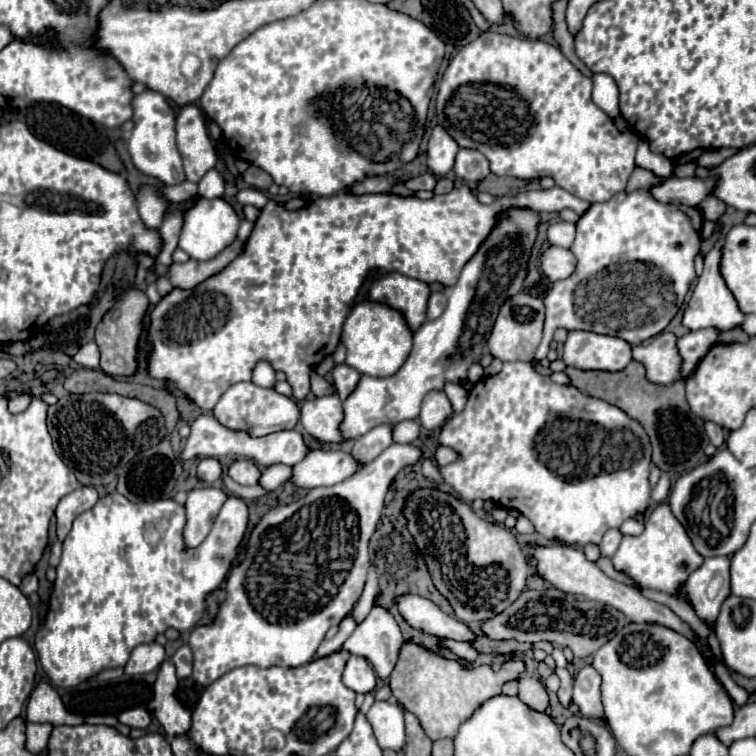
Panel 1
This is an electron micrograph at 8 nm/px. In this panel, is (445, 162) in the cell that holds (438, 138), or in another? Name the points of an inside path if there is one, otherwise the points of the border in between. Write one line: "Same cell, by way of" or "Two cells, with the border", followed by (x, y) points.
Same cell, by way of (446, 138), (446, 161)

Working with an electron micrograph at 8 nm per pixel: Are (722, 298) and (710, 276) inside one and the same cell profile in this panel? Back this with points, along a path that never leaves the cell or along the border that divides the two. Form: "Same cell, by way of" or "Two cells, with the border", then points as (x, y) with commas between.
Same cell, by way of (715, 299)

